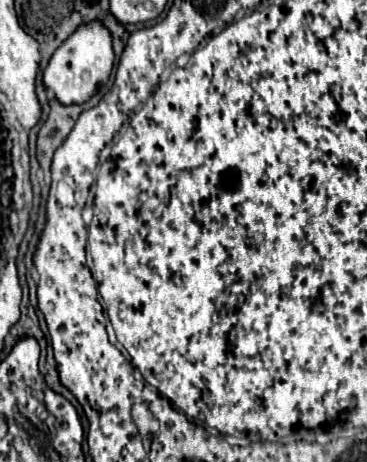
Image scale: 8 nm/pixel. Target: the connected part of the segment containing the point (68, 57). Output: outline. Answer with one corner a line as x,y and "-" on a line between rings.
90,20
80,24
72,36
68,36
52,54
46,70
44,84
56,94
62,104
82,104
96,94
96,90
108,82
114,66
112,32
102,20

